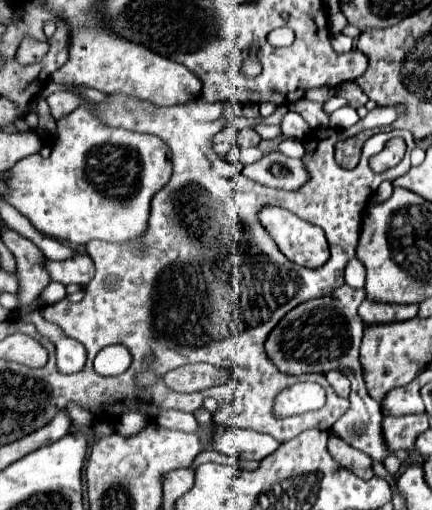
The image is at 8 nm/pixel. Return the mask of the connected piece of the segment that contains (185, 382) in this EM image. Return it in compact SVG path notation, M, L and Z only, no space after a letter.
M195 363L195 365L183 365L169 371L163 381L179 393L193 393L193 391L203 391L213 385L223 385L225 381L229 381L229 373L231 371L221 369L221 367Z

